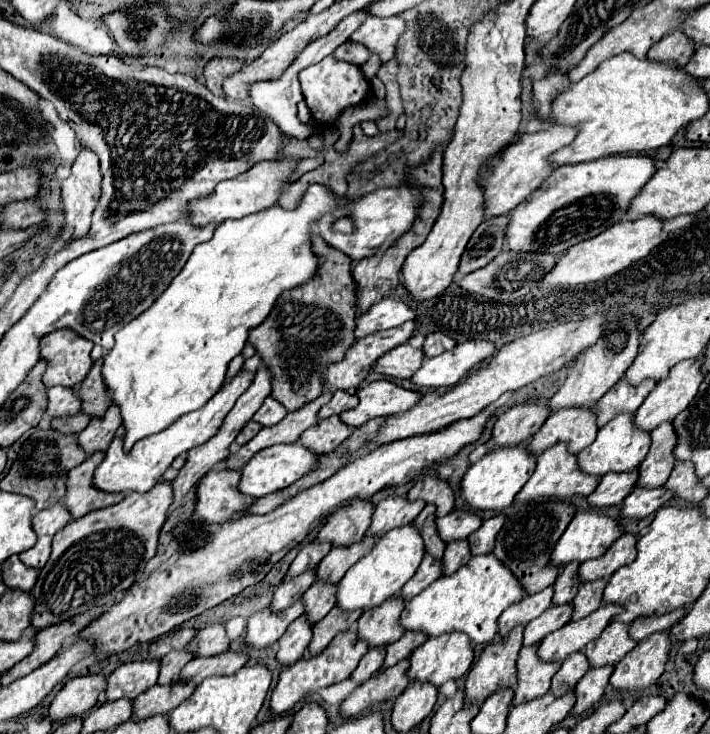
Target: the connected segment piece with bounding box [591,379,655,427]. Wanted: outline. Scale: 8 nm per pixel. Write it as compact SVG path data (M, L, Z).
M623 379L611 387L611 391L607 391L593 407L591 411L597 417L597 427L607 425L613 417L617 417L619 413L633 413L639 409L639 405L645 401L645 397L651 393L651 389L655 387L655 381L643 381L639 387L631 387L627 383L623 383Z

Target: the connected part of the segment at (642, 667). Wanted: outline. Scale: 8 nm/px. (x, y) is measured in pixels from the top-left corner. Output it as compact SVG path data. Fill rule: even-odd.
M665 631L639 641L629 655L625 655L609 679L609 685L619 691L637 691L655 685L663 675L671 639Z

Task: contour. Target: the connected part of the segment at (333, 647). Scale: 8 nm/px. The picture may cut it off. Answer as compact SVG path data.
M355 627L345 631L345 633L339 633L333 643L321 653L321 655L315 655L315 657L301 657L299 663L287 667L281 671L279 675L279 681L271 693L271 713L273 715L283 715L287 711L291 711L299 701L303 701L311 691L317 691L317 689L323 689L323 687L329 687L333 683L339 683L339 681L345 681L353 669L357 667L357 663L361 661L361 657L367 653L367 643L365 641L359 641L357 639L357 631Z

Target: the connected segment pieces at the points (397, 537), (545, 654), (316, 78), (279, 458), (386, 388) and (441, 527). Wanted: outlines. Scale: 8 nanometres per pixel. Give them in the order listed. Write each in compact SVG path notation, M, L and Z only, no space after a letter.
M413 525L387 531L387 535L383 535L375 547L365 557L361 557L337 583L337 607L343 611L369 611L387 599L397 597L401 587L415 575L423 555L423 539Z
M601 605L597 611L587 615L581 621L571 621L563 629L549 633L537 647L537 655L541 661L559 661L563 663L571 653L581 651L587 643L595 641L603 629L611 623L615 615L621 613L617 605Z
M333 55L321 59L319 63L303 69L299 73L299 81L301 81L301 89L303 89L303 97L311 109L311 117L317 123L323 125L333 125L335 119L339 117L339 113L349 107L349 105L361 105L369 93L371 93L371 85L369 81L363 77L361 69L353 63L347 61L339 61Z
M299 441L261 449L243 467L239 491L249 495L249 497L255 497L255 499L259 499L263 495L269 495L269 493L275 493L275 491L281 491L281 489L289 487L291 483L295 483L299 477L307 475L307 471L313 471L315 469L315 459L319 459L319 455L315 455L313 451L307 451L307 447L301 447Z
M379 379L369 385L365 385L359 393L359 405L351 411L343 411L339 417L343 423L349 427L361 427L363 423L375 419L375 417L385 417L385 415L395 415L411 409L413 405L419 403L423 397L419 391L409 391L399 385L395 385L389 379Z
M451 511L449 515L437 519L437 533L443 543L467 539L477 527L481 527L483 519L471 511Z

